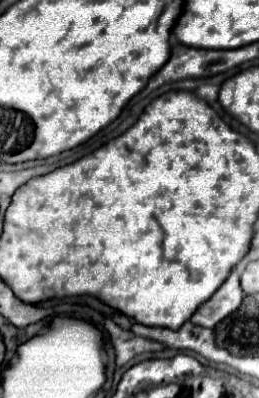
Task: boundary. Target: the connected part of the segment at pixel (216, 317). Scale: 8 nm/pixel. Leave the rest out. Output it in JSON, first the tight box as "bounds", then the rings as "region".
{"bounds":[191,268,243,328],"region":[[[235,268],[225,284],[219,288],[217,294],[213,294],[205,304],[199,306],[199,310],[193,314],[191,322],[207,328],[215,328],[223,318],[227,318],[231,312],[235,312],[241,306],[243,290],[239,284],[239,268]]]}

